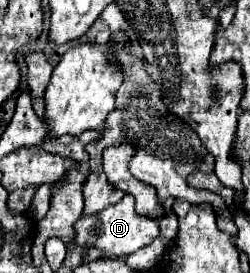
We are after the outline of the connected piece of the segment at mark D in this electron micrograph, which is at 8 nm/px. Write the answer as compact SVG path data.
M125 195L119 205L111 205L109 209L91 215L91 217L81 217L75 223L75 231L77 231L77 243L83 247L95 247L105 251L111 257L123 257L123 255L131 255L141 247L147 247L153 243L153 239L159 235L159 225L155 219L143 217L139 213L135 213L133 207L133 195Z

